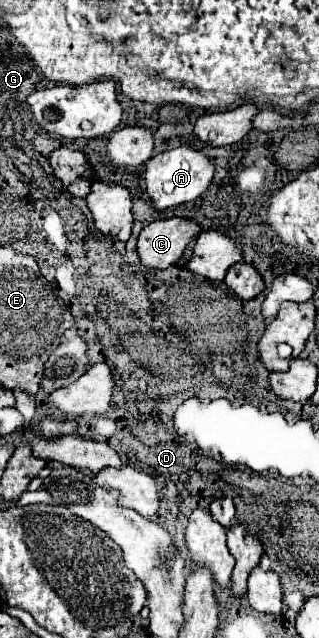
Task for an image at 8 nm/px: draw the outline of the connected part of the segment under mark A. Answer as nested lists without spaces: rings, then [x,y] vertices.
[[[189,145],[157,153],[145,163],[147,195],[151,197],[157,209],[169,209],[175,205],[183,205],[187,201],[195,201],[209,187],[211,179],[213,179],[213,163],[201,151]]]

